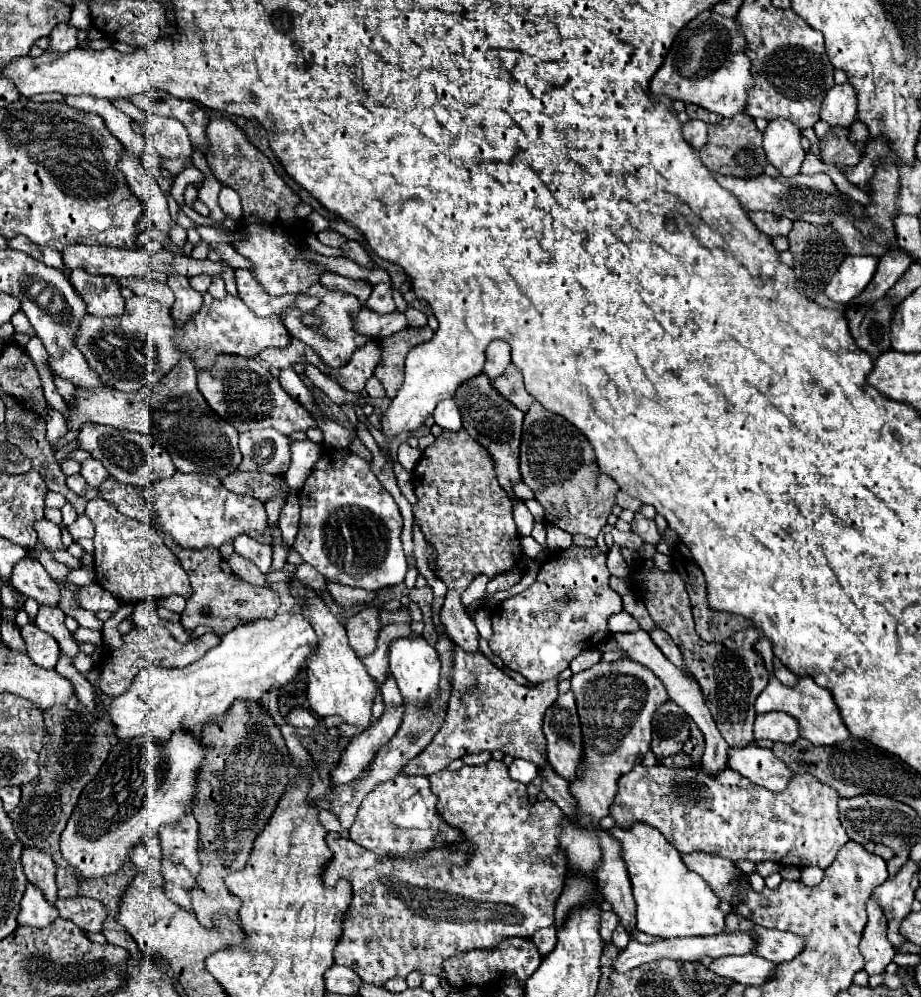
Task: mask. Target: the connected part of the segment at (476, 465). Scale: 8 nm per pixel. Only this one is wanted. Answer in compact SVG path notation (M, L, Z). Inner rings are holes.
M442 430L442 434L434 440L434 444L430 444L424 450L422 460L412 470L412 482L418 496L418 506L414 510L416 522L424 532L426 540L430 540L438 552L438 568L440 568L438 578L448 586L448 594L440 610L440 620L455 644L466 652L476 652L479 649L479 633L464 610L461 595L468 588L468 584L474 580L474 576L484 574L488 578L494 578L498 574L512 570L518 564L522 556L522 546L520 546L518 528L512 518L512 502L502 490L502 486L498 484L492 456L466 430L458 430L458 432Z

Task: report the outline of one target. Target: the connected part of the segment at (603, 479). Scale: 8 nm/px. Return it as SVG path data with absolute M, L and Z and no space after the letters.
M534 402L524 416L520 472L522 480L536 492L536 500L544 506L550 524L568 534L582 534L588 538L596 538L606 526L620 490L610 476L598 470L588 438L572 426L566 428L566 422L558 414L548 412L540 402Z

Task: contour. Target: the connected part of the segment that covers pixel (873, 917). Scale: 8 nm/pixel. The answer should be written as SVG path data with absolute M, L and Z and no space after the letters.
M868 902L868 922L860 940L860 954L864 956L864 970L872 974L884 974L886 966L892 962L896 950L886 938L886 922L882 922L882 910Z

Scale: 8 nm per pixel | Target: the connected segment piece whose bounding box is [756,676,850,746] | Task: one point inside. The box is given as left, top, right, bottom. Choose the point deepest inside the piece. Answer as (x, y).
(820, 722)

